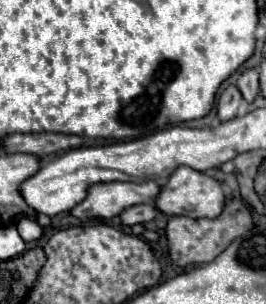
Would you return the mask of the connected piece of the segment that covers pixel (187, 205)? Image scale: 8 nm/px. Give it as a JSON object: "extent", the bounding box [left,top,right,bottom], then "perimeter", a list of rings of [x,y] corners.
{"extent":[156,167,226,219],"perimeter":[[[178,167],[172,175],[170,181],[162,187],[162,193],[156,197],[156,207],[166,213],[166,215],[186,215],[192,219],[214,219],[222,213],[226,205],[226,195],[222,191],[222,185],[218,179],[212,175],[206,175],[202,171],[190,169],[190,167]]]}

